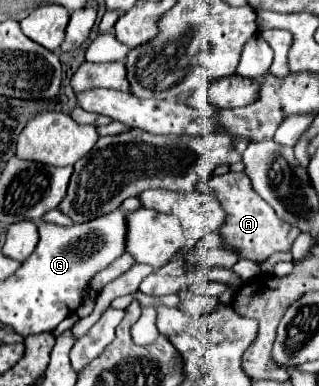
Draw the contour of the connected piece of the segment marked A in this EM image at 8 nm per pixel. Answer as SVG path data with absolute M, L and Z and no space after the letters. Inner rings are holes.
M225 173L225 175L211 175L205 179L205 183L199 185L203 193L213 195L215 199L225 205L227 221L225 229L221 229L221 235L225 235L225 241L239 251L239 257L251 259L255 263L263 263L273 253L279 251L291 251L291 245L299 237L299 229L277 219L275 211L255 193L249 177L245 173Z

